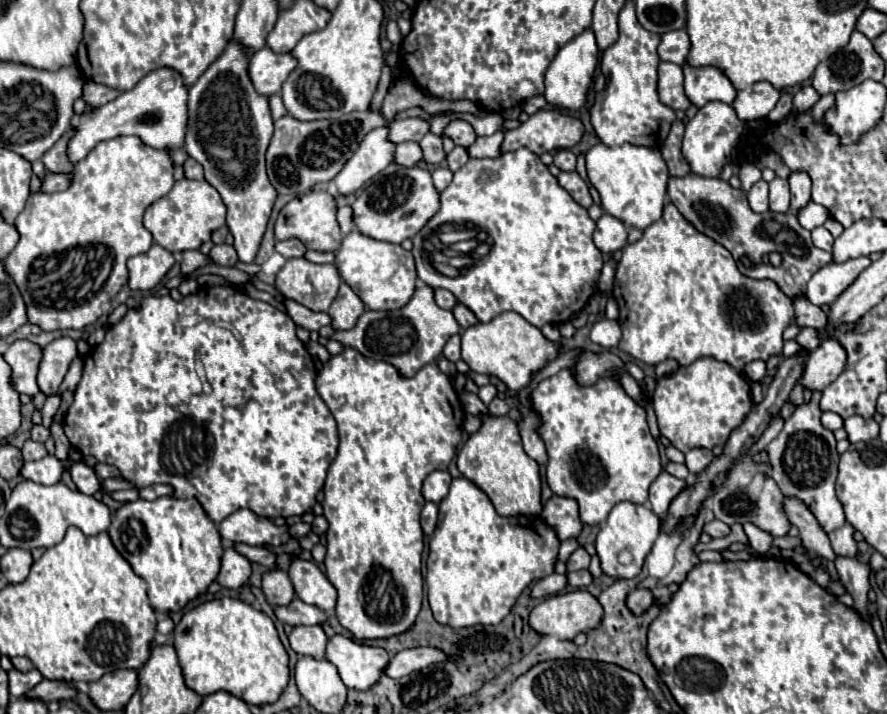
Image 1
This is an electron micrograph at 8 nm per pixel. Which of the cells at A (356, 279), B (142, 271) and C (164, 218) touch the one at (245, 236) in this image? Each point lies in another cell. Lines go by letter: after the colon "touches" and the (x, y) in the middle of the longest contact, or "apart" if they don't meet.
A: apart
B: apart
C: touches (220, 197)

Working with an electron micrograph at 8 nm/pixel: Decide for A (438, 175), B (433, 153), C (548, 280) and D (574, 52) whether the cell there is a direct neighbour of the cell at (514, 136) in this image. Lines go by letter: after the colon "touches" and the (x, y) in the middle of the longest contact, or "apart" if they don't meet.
A: apart
B: apart
C: touches (522, 147)
D: touches (556, 108)

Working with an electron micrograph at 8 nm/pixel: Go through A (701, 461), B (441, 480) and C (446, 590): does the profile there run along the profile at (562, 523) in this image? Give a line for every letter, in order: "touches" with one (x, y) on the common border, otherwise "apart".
A: apart
B: apart
C: touches (551, 528)

